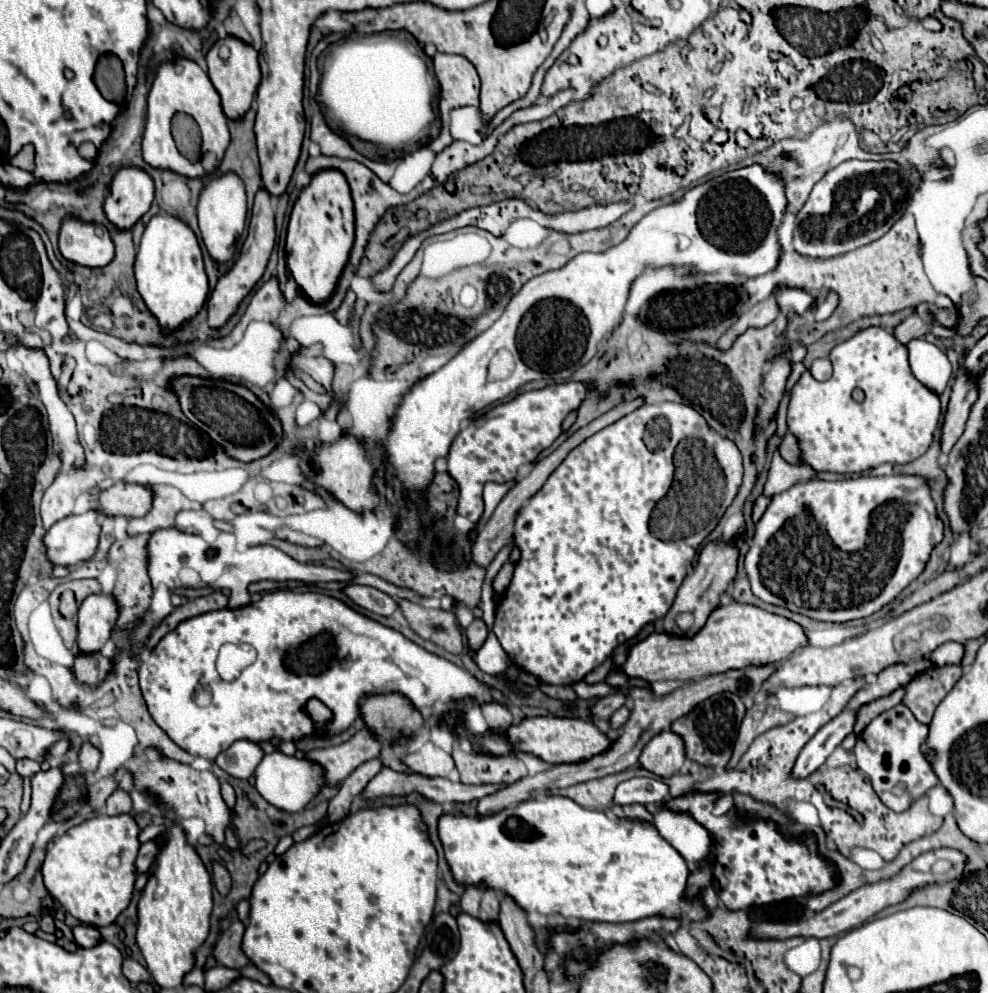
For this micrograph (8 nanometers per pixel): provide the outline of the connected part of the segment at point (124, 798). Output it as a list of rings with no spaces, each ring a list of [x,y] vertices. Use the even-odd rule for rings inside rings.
[[[116,791],[116,793],[112,793],[112,797],[108,797],[104,813],[106,815],[122,815],[122,813],[130,813],[130,809],[132,809],[130,795],[124,791]]]

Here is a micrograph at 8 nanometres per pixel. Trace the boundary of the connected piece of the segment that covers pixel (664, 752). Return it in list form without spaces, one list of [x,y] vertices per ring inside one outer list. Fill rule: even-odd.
[[[662,731],[652,737],[640,755],[640,767],[662,779],[676,775],[684,761],[682,739],[670,731]]]

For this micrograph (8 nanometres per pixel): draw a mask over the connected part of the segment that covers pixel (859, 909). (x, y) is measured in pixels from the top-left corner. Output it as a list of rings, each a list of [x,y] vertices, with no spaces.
[[[936,849],[936,851],[922,853],[920,857],[916,857],[910,865],[906,865],[892,879],[880,881],[880,883],[872,883],[872,885],[864,885],[864,887],[852,891],[848,897],[836,901],[828,909],[816,913],[808,921],[796,921],[796,923],[752,923],[752,927],[748,931],[748,937],[750,939],[790,939],[790,937],[826,939],[826,937],[834,937],[838,933],[850,931],[854,927],[860,927],[866,919],[870,919],[872,915],[876,915],[884,907],[904,901],[916,887],[924,887],[924,885],[930,885],[930,883],[944,883],[944,881],[956,879],[962,873],[962,869],[964,869],[964,859],[966,857],[962,853],[958,853],[958,851],[954,851],[954,849]]]

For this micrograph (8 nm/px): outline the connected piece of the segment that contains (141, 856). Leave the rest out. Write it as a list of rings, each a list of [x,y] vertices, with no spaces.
[[[154,841],[144,843],[144,845],[138,849],[138,857],[136,857],[136,863],[134,863],[134,865],[136,865],[136,873],[146,873],[156,855],[158,855],[158,845],[156,845]]]

